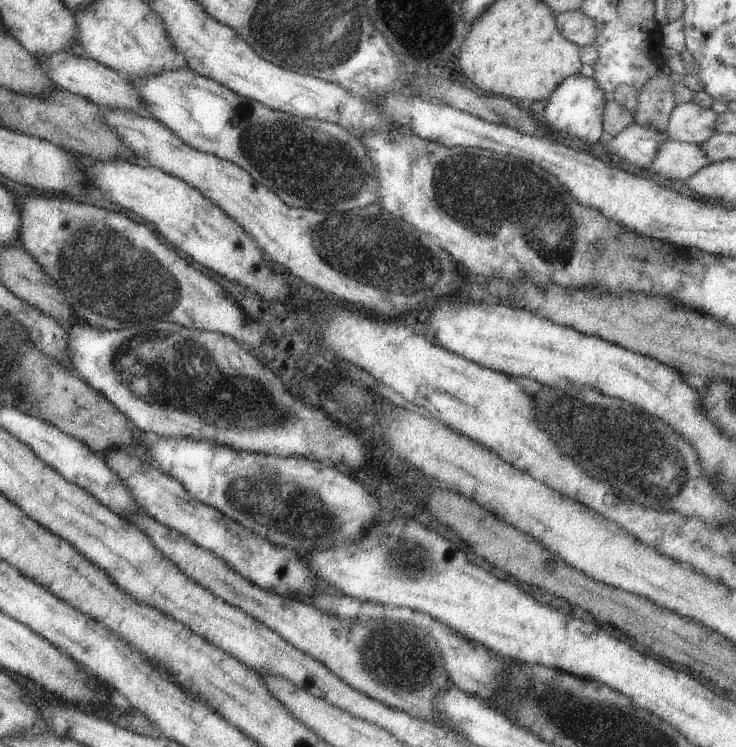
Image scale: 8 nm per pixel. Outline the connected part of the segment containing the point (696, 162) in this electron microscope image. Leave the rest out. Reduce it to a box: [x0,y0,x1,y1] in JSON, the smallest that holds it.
[649,140,711,182]

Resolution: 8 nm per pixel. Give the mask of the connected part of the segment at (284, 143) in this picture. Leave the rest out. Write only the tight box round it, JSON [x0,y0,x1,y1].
[125,68,377,214]

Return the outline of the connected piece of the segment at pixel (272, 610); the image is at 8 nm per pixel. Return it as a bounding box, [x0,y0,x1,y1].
[123,510,449,726]

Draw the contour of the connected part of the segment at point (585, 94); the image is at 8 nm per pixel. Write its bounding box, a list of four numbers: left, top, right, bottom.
[543,72,605,144]

